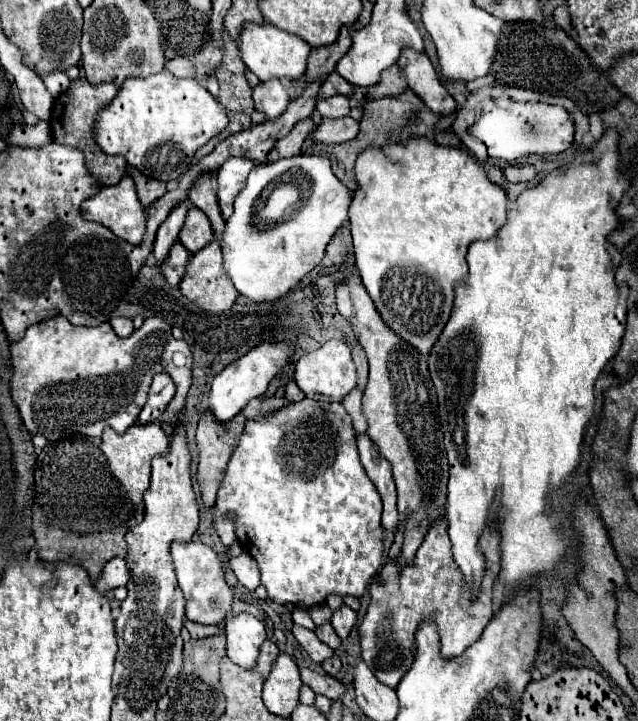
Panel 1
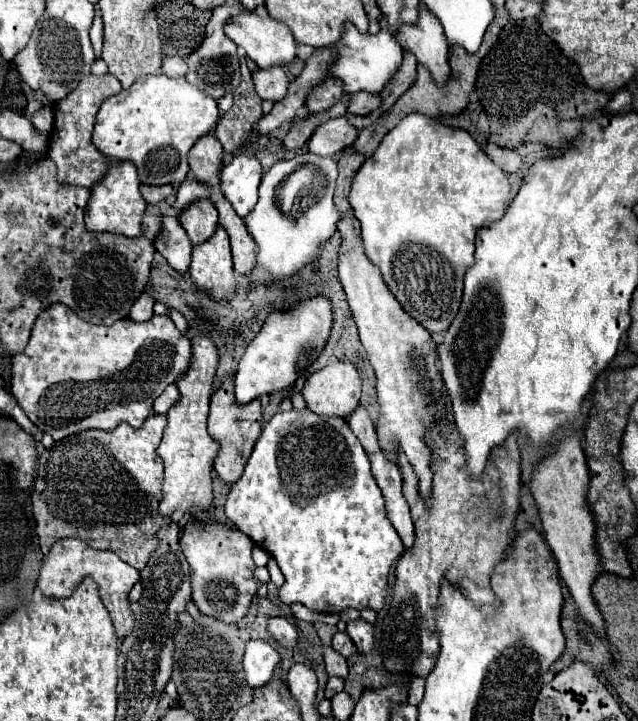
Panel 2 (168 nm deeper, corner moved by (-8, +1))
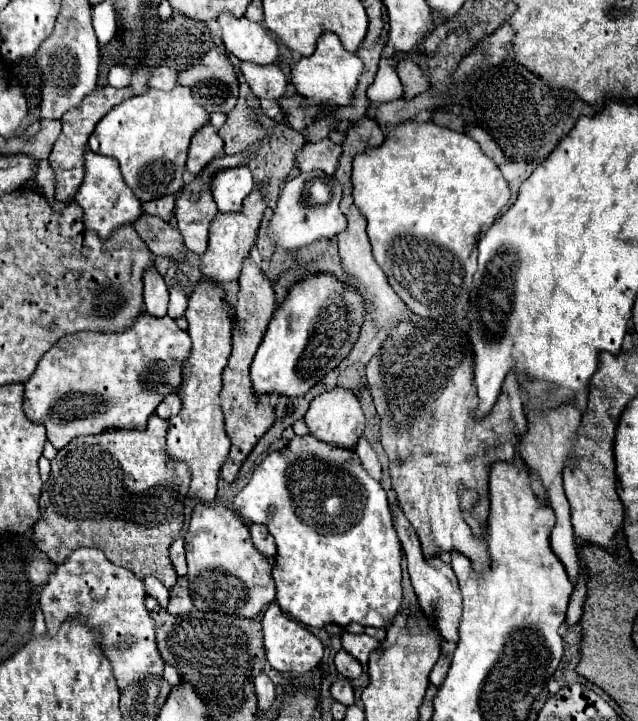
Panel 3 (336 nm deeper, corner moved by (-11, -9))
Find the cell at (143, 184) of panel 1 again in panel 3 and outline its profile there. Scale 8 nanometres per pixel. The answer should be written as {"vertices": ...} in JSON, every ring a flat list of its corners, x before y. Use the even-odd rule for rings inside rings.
{"vertices":[[162,196,162,198,156,198,156,200,150,200,150,202,144,202,144,212,146,214,152,214,152,216,158,216,162,220,170,220,172,214,174,214,174,202,176,198,174,196]]}

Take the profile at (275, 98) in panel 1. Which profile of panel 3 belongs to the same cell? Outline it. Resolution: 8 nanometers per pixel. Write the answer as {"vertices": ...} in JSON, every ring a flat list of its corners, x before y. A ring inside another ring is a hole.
{"vertices":[[242,62,240,70,244,80,258,98,268,98,268,100,282,98,286,90,286,76,278,64,262,66,252,62]]}

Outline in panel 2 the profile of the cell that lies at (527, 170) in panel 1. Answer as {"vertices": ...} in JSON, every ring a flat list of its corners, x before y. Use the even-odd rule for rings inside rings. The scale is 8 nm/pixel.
{"vertices":[[487,142,485,144,486,155,501,169,509,174,516,173,523,166,523,158,517,156,513,150,508,148,497,148,497,144]]}

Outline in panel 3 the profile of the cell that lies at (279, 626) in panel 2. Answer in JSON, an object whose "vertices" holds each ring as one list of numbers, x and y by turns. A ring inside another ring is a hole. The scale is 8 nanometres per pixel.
{"vertices":[[274,601,268,606,268,610,264,612,262,628,264,628,264,648,266,648,268,664,280,674,296,676,296,674,306,674,306,672,310,672,310,668,320,664,324,646,298,620,292,619,283,613,279,605]]}

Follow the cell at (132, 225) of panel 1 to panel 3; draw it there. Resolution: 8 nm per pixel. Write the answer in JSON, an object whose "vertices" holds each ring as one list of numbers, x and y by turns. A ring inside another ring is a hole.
{"vertices":[[86,150,86,154,84,154,84,180,76,192,76,198,72,198,72,200,84,210,86,228,96,232,100,238,108,238,112,230,116,230,122,224,134,222,144,212,140,200,124,184,124,178,122,178,122,172,120,172,120,166,116,164,116,160,104,158,90,150]]}

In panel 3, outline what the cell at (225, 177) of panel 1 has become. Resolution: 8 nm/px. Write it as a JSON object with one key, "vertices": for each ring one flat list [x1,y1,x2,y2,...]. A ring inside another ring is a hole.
{"vertices":[[248,166,226,168,212,176,210,190,220,212,240,212,244,198,254,190,254,178]]}

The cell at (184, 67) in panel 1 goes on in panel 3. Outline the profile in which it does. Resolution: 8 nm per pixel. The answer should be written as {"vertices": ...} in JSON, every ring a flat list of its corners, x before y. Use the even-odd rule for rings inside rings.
{"vertices":[[158,66,150,70,150,80,148,86,156,90,172,90,176,86,176,70,168,66]]}

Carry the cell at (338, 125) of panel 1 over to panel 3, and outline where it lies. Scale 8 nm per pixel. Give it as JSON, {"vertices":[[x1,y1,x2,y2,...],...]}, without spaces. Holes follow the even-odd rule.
{"vertices":[[328,138,320,142,308,142,296,152,296,166,300,168,300,172,310,172,318,168,324,170,328,176,332,176,338,166,340,154,342,154,342,146,334,144]]}

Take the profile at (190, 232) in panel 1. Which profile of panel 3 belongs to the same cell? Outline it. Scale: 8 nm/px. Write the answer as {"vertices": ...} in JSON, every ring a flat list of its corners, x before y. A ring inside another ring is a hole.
{"vertices":[[200,174,190,184,184,184,176,198,176,220,178,230,188,250,204,254,208,246,208,228,218,208,212,200,210,188,200,184]]}

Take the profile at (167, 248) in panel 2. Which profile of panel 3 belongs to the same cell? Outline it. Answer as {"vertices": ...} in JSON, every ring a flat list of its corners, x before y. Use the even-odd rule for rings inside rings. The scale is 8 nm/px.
{"vertices":[[142,214,134,222,134,228,154,256,168,256,174,260,182,260,182,248,184,248,182,234,176,228,168,226,168,222,156,216]]}

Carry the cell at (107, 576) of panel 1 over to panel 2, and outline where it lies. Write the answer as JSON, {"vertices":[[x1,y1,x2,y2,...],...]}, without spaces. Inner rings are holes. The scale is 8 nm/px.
{"vertices":[[77,538,59,540,49,550,49,554,43,558,41,574,39,574,37,584,41,586,41,592,45,596,49,596,49,598,65,598,65,596,69,596,75,590,73,586,77,586,85,576,95,578,95,582,99,586,99,592,101,592,101,600,103,600,105,608,111,614,111,620,113,620,117,638,127,636,131,632,131,628,135,626,135,618,133,618,133,612,131,612,131,604,127,600,127,594,133,588,133,584,139,580,139,572,133,566,125,564,115,552,89,548,85,542,81,542]]}

